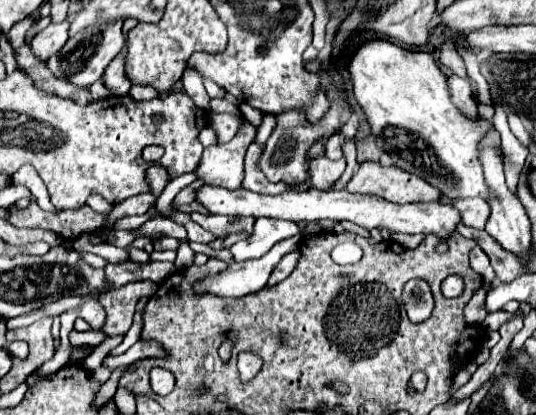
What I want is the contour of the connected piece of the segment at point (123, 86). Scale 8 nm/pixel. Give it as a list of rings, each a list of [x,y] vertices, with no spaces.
[[[118,54],[118,56],[110,62],[106,74],[102,76],[104,84],[112,90],[112,94],[128,94],[128,90],[130,90],[130,86],[132,86],[130,78],[126,78],[126,68],[124,68],[124,64],[126,64],[126,56],[124,56],[124,54]]]

